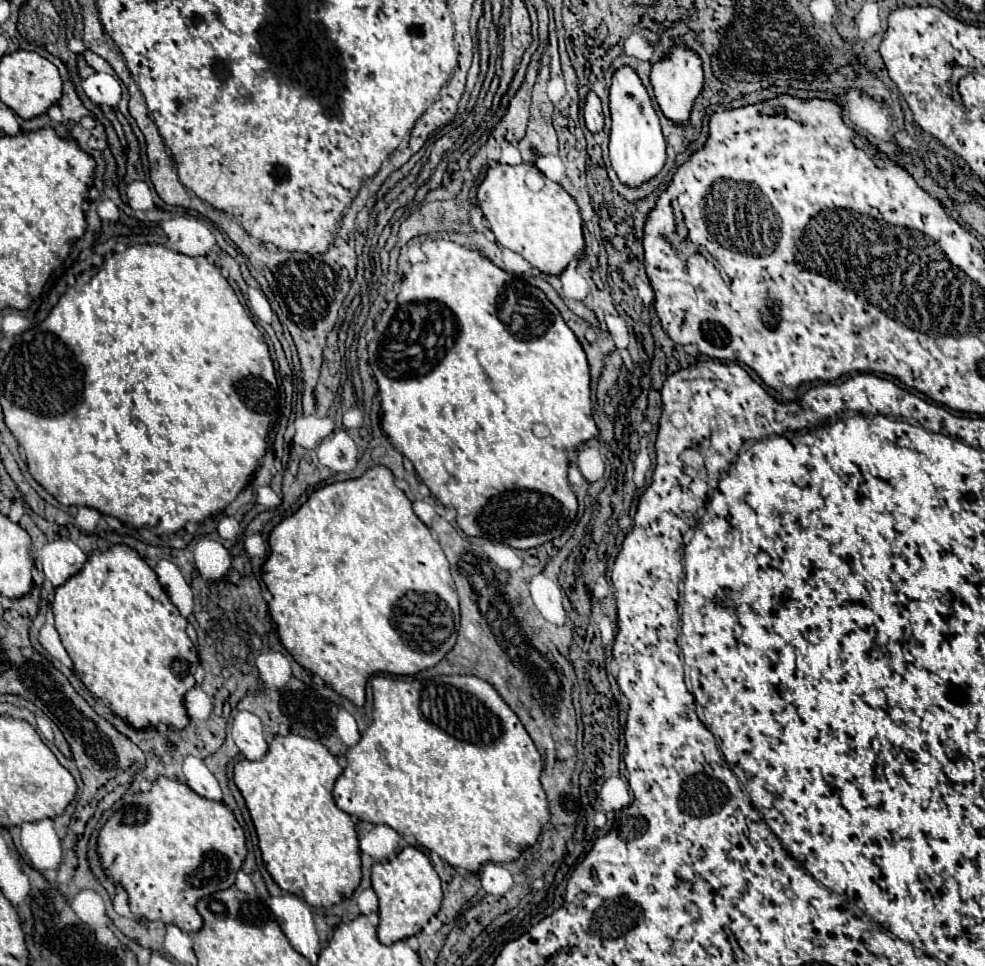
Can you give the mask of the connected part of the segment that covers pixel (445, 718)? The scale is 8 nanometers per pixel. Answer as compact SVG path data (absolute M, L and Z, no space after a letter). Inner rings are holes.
M374 676L372 678L372 690L374 690L374 714L372 724L362 734L360 742L348 748L346 752L346 770L340 774L340 778L334 784L334 800L340 810L344 810L350 816L356 816L362 822L370 824L386 824L394 830L398 830L400 836L414 836L420 846L436 852L444 862L448 862L454 868L464 868L468 872L478 872L482 864L486 862L510 862L516 860L526 848L534 846L542 826L548 822L548 802L546 794L540 784L542 774L542 760L540 754L520 724L518 716L508 708L508 704L500 698L500 694L484 680L476 676L434 676L434 678L416 678L416 680L400 680L394 676Z

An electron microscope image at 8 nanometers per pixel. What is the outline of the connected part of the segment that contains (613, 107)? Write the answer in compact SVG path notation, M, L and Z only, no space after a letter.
M620 66L612 76L610 86L610 162L620 178L628 186L640 186L644 180L656 176L666 162L666 140L662 136L660 118L652 104L652 98L632 66Z

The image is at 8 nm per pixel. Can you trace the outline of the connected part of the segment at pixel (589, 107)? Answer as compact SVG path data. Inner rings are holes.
M594 90L588 92L586 96L586 104L584 104L584 120L590 132L602 130L604 128L604 114L602 114L602 104L600 98L596 96Z

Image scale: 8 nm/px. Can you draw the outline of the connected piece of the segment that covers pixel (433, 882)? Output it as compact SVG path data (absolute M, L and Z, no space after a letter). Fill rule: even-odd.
M414 846L404 848L394 862L374 864L372 866L372 888L380 900L380 924L378 924L378 940L386 946L406 940L418 934L434 936L428 932L428 924L432 916L440 910L442 904L442 888L436 870L430 860Z

